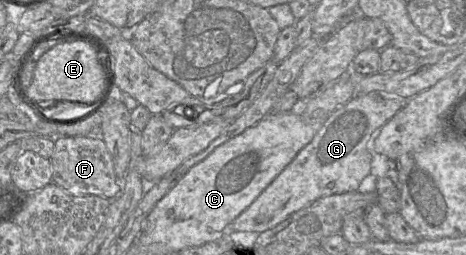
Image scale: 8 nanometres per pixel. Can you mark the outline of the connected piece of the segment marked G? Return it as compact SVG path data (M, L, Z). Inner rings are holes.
M356 95L336 109L312 141L233 221L230 229L262 233L321 197L357 191L371 170L372 141L376 133L403 107L403 100L396 96L377 100L375 95Z

